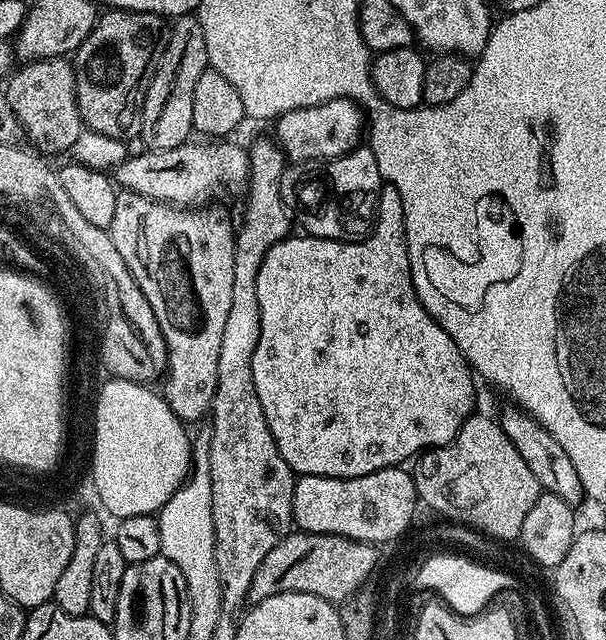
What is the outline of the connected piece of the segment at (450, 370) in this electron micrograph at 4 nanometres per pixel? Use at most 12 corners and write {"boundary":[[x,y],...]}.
{"boundary":[[384,185],[261,260],[253,384],[299,476],[449,444],[477,378]]}

